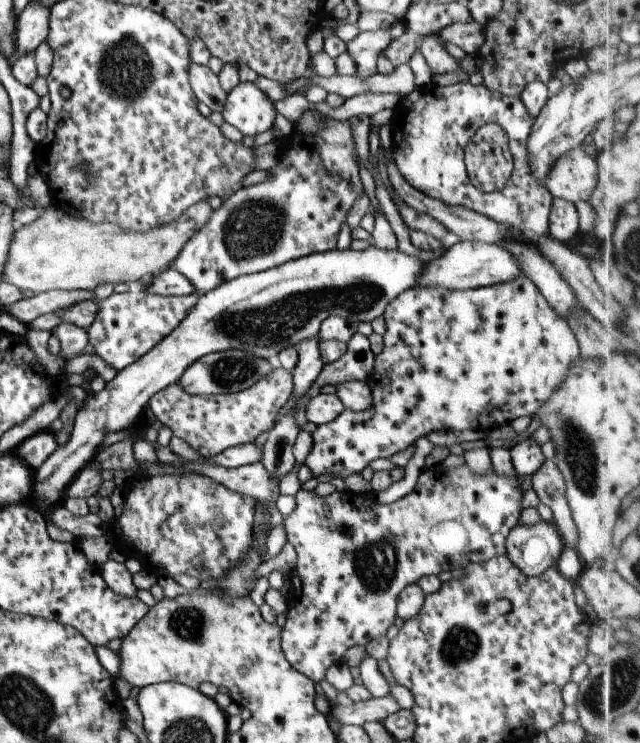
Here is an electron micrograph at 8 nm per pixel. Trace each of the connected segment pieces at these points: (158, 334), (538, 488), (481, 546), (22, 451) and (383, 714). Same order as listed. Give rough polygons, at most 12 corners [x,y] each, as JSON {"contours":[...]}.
{"contours":[[[143,290],[97,302],[87,330],[117,373],[166,338],[199,298]],[[545,459],[532,488],[564,544],[576,549],[578,530],[566,500],[566,480]],[[518,476],[300,488],[281,649],[316,682],[423,576],[506,555]],[[43,430],[22,441],[14,454],[35,471],[58,448]],[[390,695],[331,707],[341,725],[363,727],[384,722],[400,710]]]}

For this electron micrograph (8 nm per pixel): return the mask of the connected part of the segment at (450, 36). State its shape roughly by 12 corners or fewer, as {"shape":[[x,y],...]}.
{"shape":[[451,24],[436,34],[466,55],[486,42],[481,24]]}

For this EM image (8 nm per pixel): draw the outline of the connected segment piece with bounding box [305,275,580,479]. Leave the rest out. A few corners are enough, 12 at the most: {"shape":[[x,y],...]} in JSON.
{"shape":[[528,277],[412,288],[372,406],[313,433],[345,479],[534,417],[579,344]]}

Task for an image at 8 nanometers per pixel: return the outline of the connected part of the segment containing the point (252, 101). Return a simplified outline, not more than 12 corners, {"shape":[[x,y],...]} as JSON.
{"shape":[[239,82],[221,113],[243,136],[270,130],[274,102],[254,82]]}

